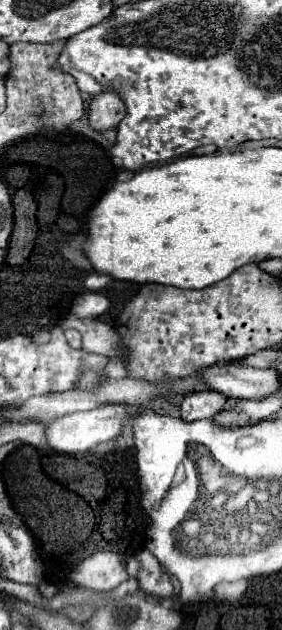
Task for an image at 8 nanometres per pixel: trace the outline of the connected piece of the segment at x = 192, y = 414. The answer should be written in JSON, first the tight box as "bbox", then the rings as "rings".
{"bbox":[180,389,226,421],"rings":[[[212,389],[194,391],[194,393],[188,393],[180,403],[180,417],[184,421],[212,419],[212,415],[222,411],[224,403],[226,403],[226,397],[218,391],[212,391]]]}

